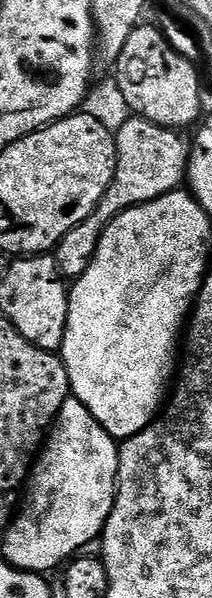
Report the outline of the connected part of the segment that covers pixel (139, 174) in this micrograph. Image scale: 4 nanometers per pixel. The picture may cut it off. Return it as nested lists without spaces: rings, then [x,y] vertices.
[[[129,116],[129,121],[115,130],[116,170],[107,191],[102,195],[98,207],[78,227],[70,227],[66,235],[54,250],[56,266],[65,279],[81,277],[90,267],[94,255],[98,251],[98,243],[106,231],[106,227],[120,213],[139,205],[150,203],[167,193],[177,192],[185,184],[188,166],[189,142],[183,141],[181,134],[175,129],[167,129],[161,125],[150,123],[144,117]]]

